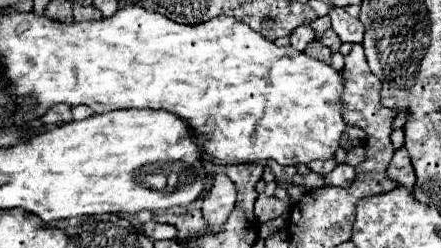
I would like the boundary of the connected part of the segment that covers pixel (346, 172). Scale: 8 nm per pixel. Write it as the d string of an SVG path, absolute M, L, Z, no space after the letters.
M340 164L340 166L336 166L326 178L328 178L328 182L330 182L332 186L342 186L342 188L346 188L346 186L350 186L350 182L354 180L354 168L348 166L348 164Z

